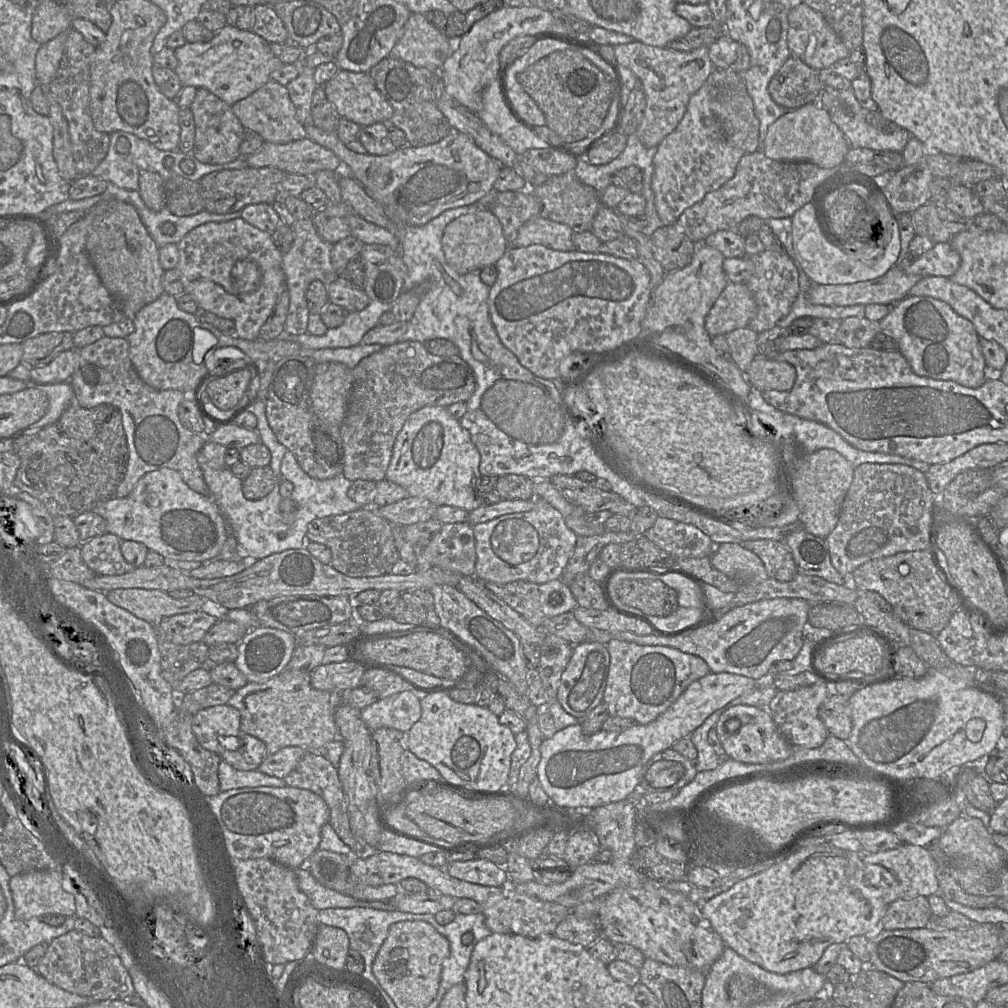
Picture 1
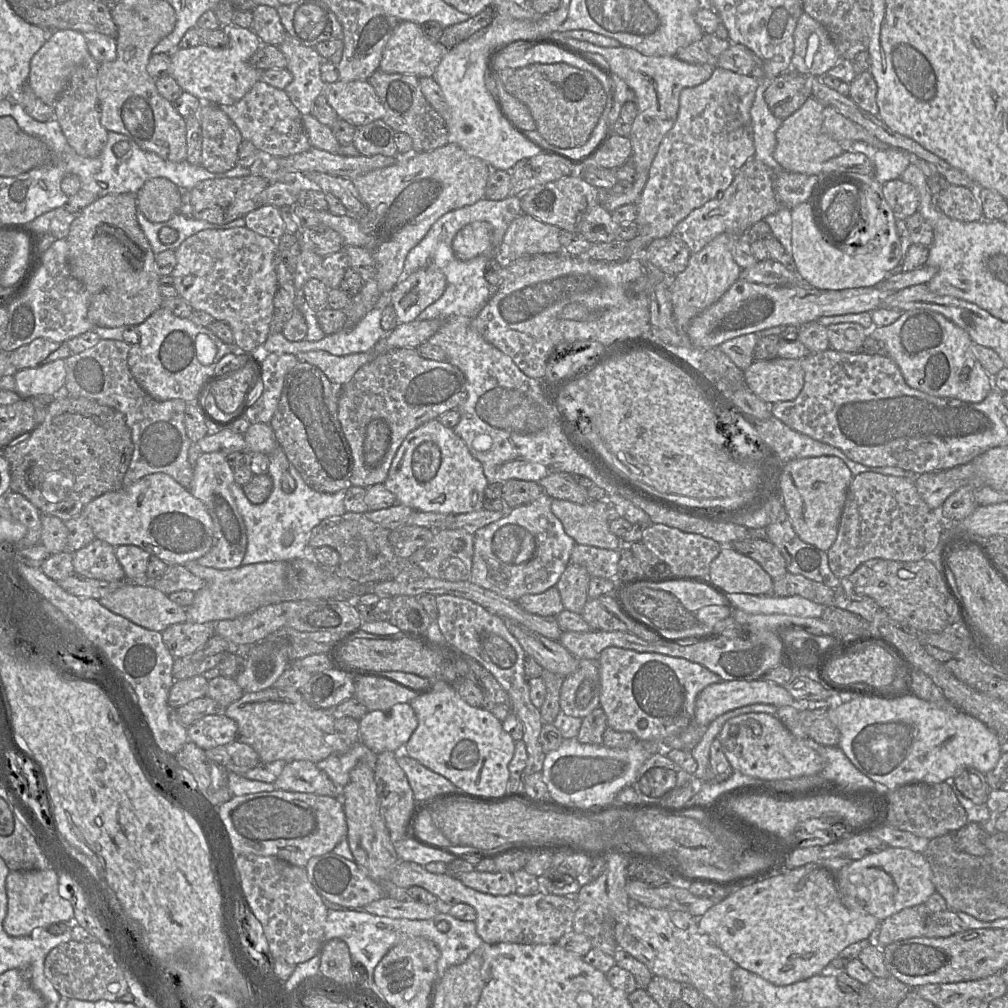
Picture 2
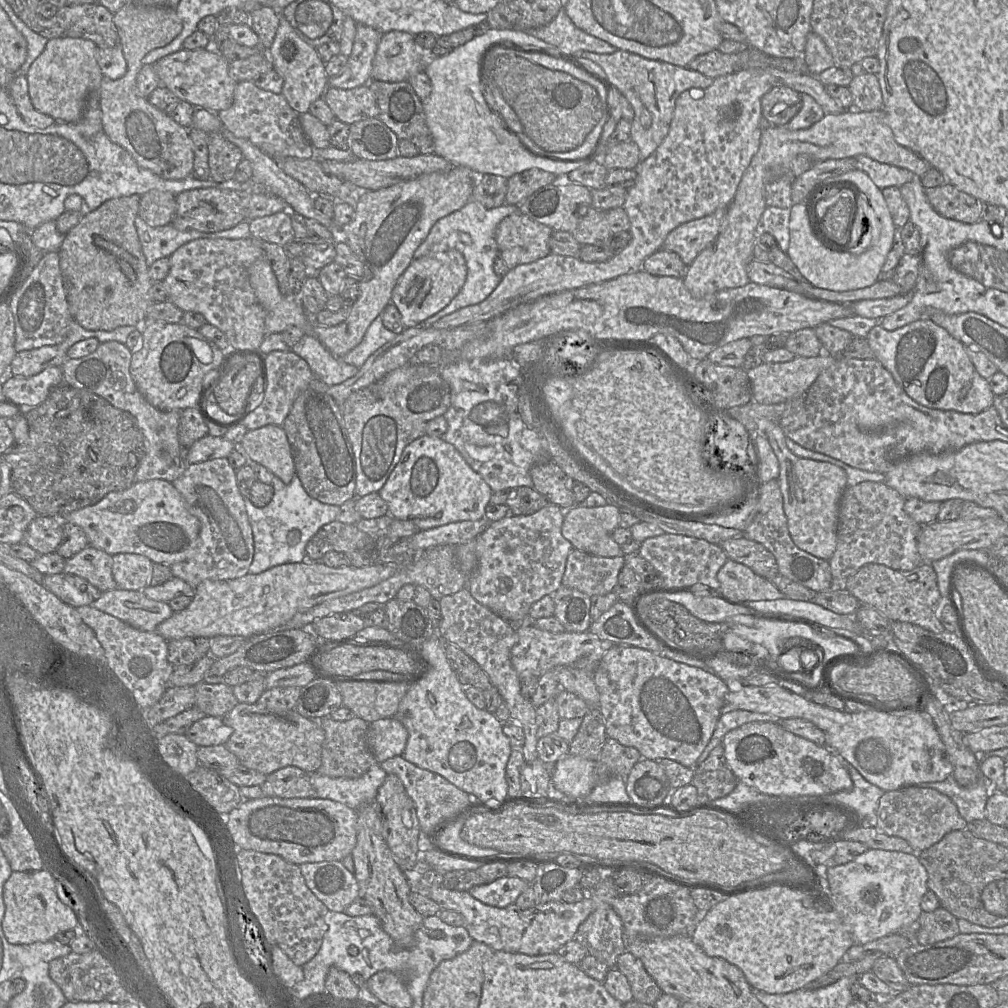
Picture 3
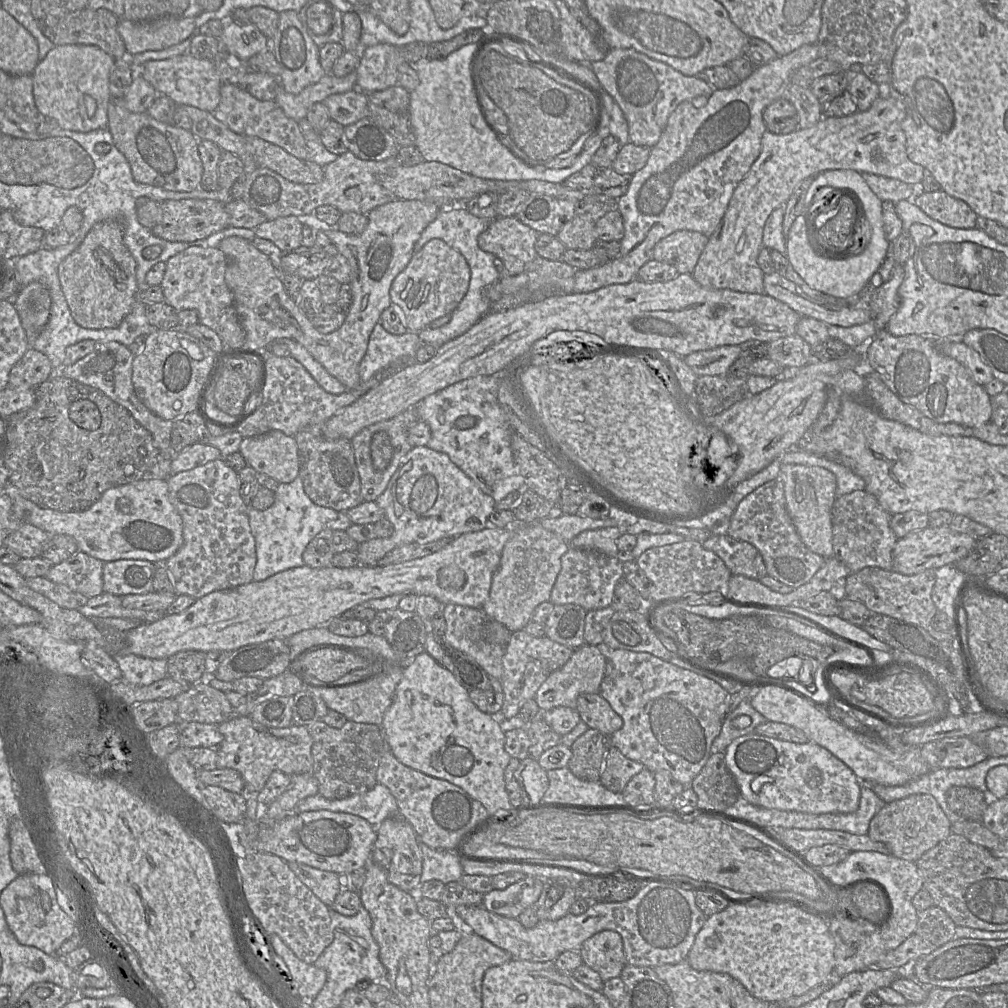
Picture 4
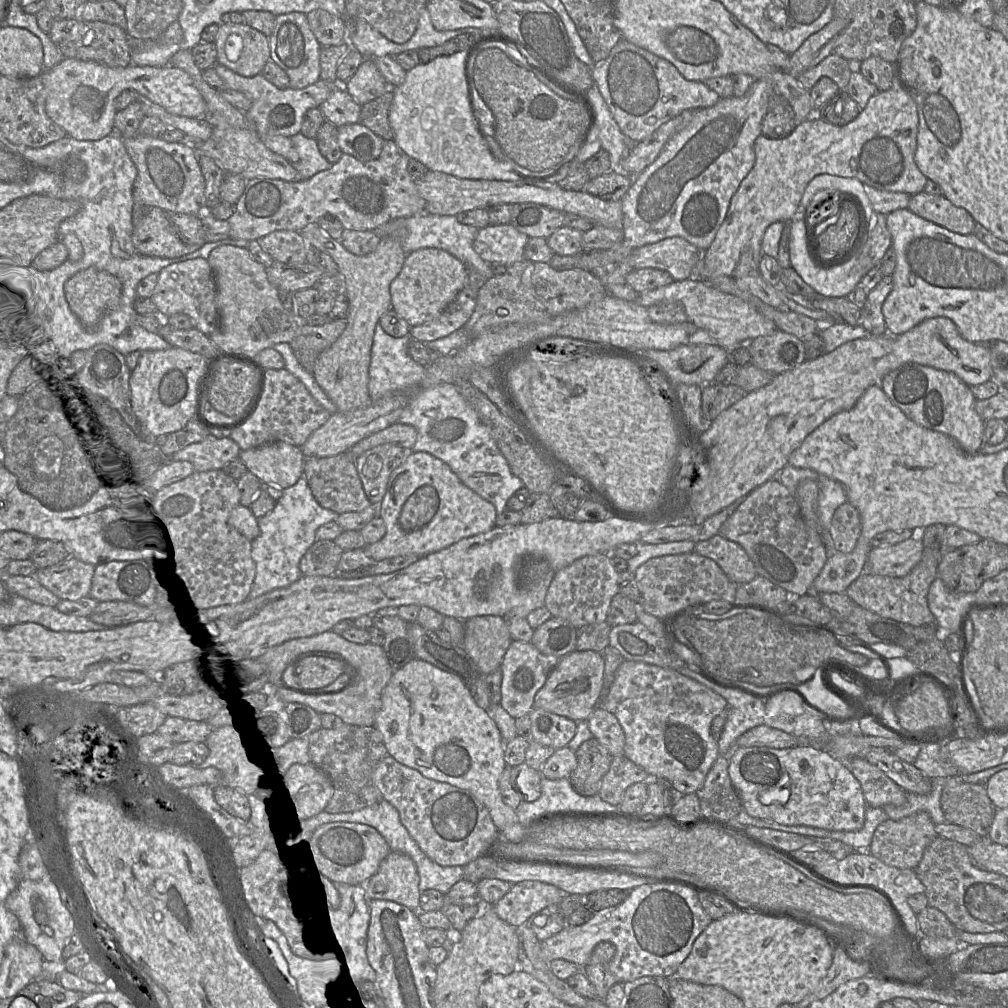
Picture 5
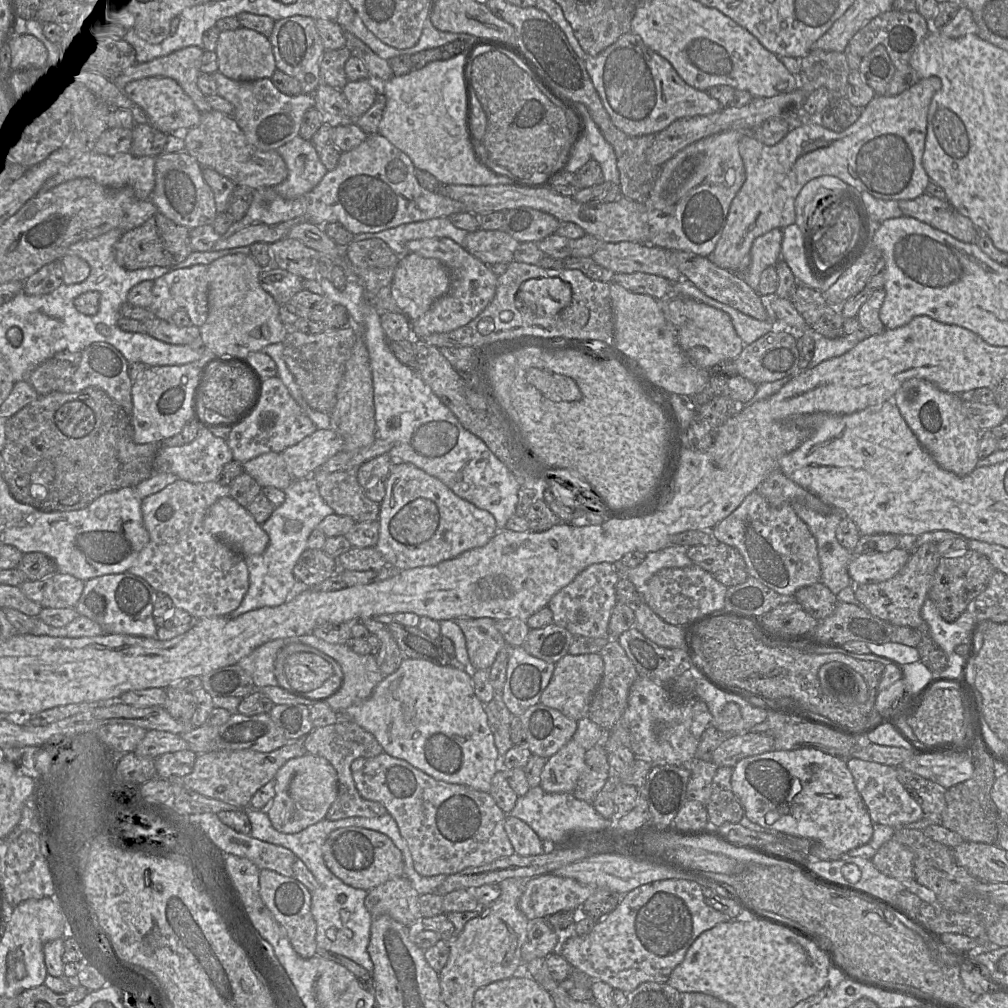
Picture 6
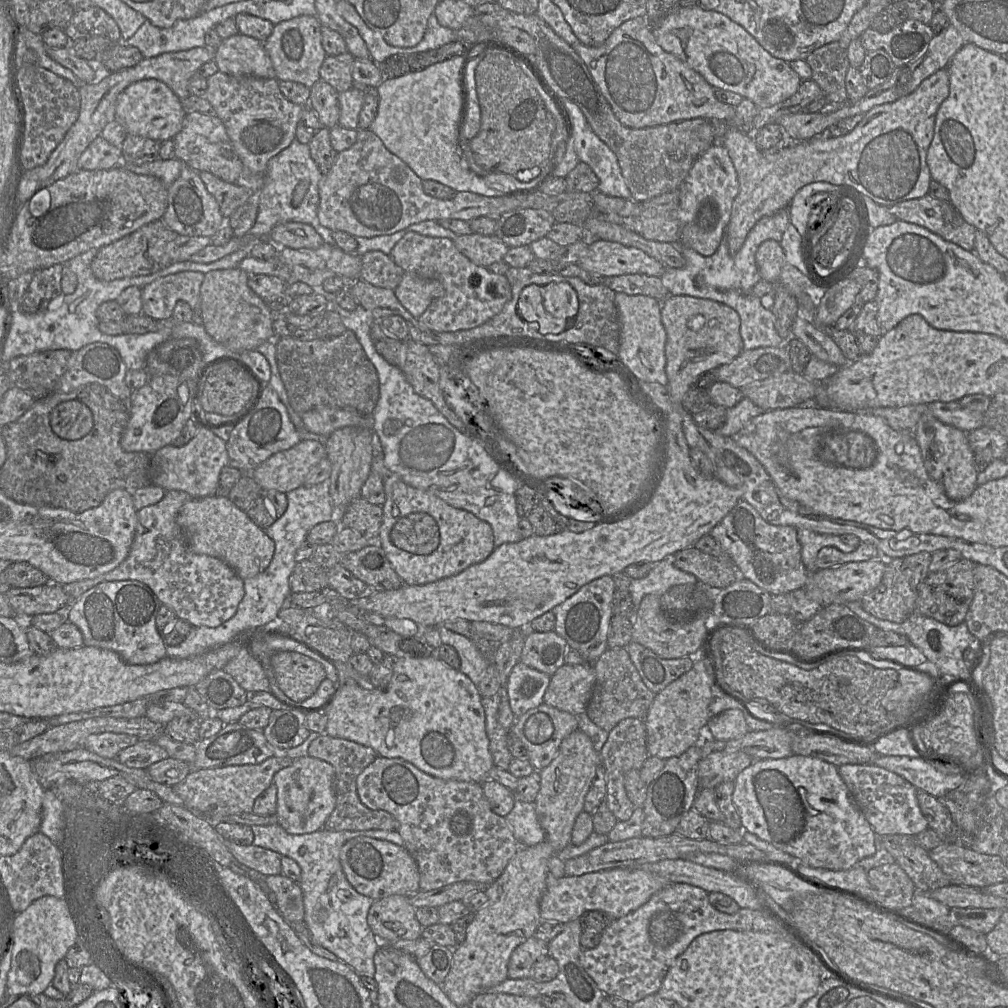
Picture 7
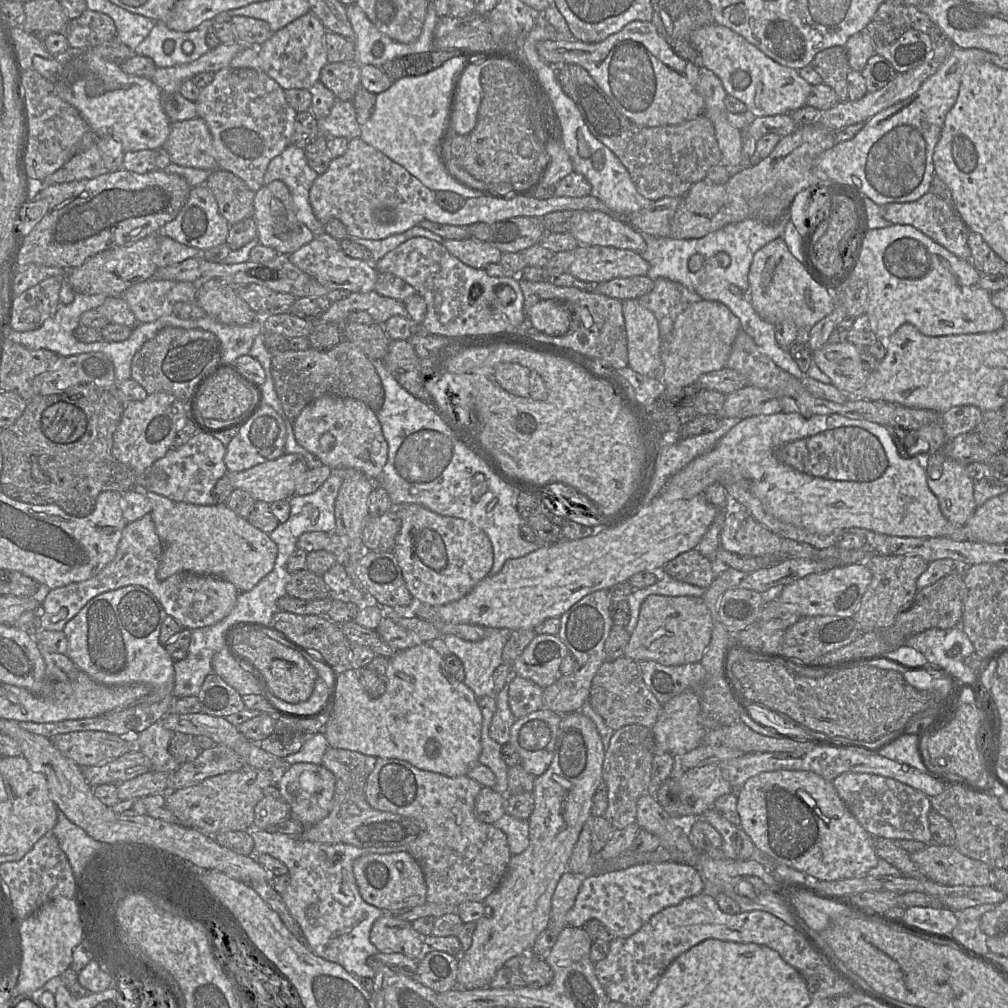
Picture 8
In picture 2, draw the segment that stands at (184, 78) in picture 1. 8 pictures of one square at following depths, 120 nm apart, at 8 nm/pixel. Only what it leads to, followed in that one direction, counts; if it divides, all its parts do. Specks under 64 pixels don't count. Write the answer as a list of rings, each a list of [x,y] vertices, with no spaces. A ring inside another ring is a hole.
[[[235,25],[226,30],[229,44],[225,48],[211,48],[204,44],[178,49],[170,53],[170,75],[183,92],[187,92],[203,103],[217,106],[237,103],[260,80],[261,73],[250,64],[250,58],[263,45],[251,28]]]

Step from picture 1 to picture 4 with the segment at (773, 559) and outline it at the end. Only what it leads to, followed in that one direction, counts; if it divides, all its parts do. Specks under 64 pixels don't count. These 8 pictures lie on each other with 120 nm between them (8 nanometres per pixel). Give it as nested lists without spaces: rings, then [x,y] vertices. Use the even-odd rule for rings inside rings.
[[[718,533],[711,535],[702,545],[717,554],[731,574],[759,581],[768,575],[761,553],[746,541],[736,540],[727,533]]]

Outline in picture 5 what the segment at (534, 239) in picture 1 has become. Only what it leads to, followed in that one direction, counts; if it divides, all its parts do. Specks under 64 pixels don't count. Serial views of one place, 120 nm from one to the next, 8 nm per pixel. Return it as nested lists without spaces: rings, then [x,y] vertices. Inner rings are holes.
[[[511,223],[489,224],[479,229],[473,248],[483,260],[509,266],[524,259],[524,246],[528,239],[529,236],[518,231]]]

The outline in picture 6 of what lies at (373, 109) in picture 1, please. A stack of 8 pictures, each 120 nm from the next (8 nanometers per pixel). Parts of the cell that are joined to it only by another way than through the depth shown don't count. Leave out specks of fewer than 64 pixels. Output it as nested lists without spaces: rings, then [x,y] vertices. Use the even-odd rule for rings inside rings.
[[[321,83],[313,95],[315,108],[324,124],[335,128],[355,123],[350,116],[348,102],[342,90]]]

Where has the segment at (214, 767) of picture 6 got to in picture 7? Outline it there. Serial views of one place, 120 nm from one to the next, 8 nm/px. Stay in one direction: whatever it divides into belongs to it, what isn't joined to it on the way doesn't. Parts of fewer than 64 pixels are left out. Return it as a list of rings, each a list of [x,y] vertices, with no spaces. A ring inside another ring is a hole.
[[[278,753],[275,756],[267,758],[260,764],[192,770],[182,782],[172,788],[174,792],[180,796],[184,806],[188,810],[198,817],[204,817],[215,828],[217,823],[223,822],[223,817],[251,813],[255,800],[273,783],[274,775],[282,768],[291,765],[293,761],[294,759],[291,759],[284,753]]]

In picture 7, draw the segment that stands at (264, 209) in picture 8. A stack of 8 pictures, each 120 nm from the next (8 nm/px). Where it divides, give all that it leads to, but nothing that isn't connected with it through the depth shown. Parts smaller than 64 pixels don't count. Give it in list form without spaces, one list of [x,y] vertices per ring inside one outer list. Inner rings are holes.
[[[287,222],[274,226],[268,240],[277,247],[292,249],[317,249],[324,243],[322,237],[311,225],[298,222]]]

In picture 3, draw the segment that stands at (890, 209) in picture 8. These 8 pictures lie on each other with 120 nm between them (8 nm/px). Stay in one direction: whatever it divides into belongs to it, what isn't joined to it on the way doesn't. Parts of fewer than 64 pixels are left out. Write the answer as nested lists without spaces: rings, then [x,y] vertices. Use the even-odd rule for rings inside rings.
[[[950,183],[926,189],[926,196],[933,209],[945,218],[966,224],[980,220],[982,201]]]

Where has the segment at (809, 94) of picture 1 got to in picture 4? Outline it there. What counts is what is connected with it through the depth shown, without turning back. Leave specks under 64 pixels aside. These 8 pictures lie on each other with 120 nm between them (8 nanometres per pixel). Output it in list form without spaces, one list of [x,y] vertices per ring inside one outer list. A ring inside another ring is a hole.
[[[781,97],[763,110],[763,121],[767,130],[783,135],[798,129],[799,116],[794,105],[786,97]]]

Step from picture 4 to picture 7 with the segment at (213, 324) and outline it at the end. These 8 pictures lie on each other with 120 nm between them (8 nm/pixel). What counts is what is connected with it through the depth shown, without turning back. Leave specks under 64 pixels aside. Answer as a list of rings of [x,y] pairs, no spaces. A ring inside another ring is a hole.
[[[181,271],[141,287],[142,314],[154,320],[169,319],[179,301],[186,302],[194,314],[199,314],[203,279],[202,272]]]

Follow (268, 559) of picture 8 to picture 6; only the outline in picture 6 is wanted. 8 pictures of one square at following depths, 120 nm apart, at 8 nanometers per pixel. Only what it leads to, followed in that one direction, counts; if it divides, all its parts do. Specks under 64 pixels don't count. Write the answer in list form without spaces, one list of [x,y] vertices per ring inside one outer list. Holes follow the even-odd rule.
[[[229,496],[212,504],[204,517],[204,528],[233,551],[248,557],[262,554],[269,536],[248,512]]]

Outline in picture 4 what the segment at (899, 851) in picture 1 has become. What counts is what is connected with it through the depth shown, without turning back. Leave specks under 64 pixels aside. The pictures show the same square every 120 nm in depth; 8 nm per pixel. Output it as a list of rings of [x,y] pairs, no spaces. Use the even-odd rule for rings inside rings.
[[[856,851],[851,852],[844,861],[820,869],[832,882],[839,885],[862,880],[876,881],[884,887],[890,899],[890,915],[882,924],[873,924],[861,918],[851,919],[844,914],[827,916],[830,934],[835,943],[833,976],[842,978],[874,966],[882,956],[915,934],[919,912],[914,908],[912,899],[924,889],[923,878],[915,862],[897,858],[892,854]]]

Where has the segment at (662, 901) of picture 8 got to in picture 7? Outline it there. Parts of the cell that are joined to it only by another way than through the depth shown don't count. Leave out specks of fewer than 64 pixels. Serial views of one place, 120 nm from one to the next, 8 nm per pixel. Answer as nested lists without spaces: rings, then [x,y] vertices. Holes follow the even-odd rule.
[[[614,868],[586,873],[580,876],[564,876],[552,879],[548,870],[547,888],[540,900],[542,921],[568,923],[579,919],[587,911],[602,911],[613,920],[626,916],[644,905],[655,893],[672,882],[641,869]]]

